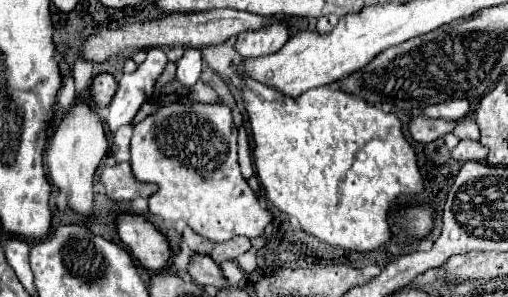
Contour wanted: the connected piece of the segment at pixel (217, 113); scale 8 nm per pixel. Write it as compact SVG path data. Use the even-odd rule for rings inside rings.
M167 104L133 126L131 168L139 182L153 182L159 190L149 198L149 212L167 222L183 220L211 242L235 236L257 238L273 224L269 208L257 200L237 164L237 126L225 104Z

